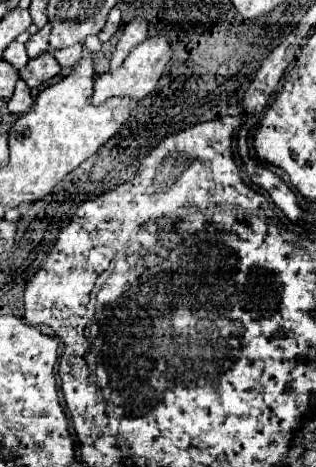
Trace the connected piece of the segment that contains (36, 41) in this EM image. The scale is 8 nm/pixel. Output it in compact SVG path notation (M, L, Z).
M47 24L47 26L43 26L37 34L33 34L33 36L29 38L29 42L25 44L25 46L27 46L27 54L29 54L29 58L35 58L35 56L43 54L45 50L49 50L49 46L47 46L49 32L51 32L51 26Z

